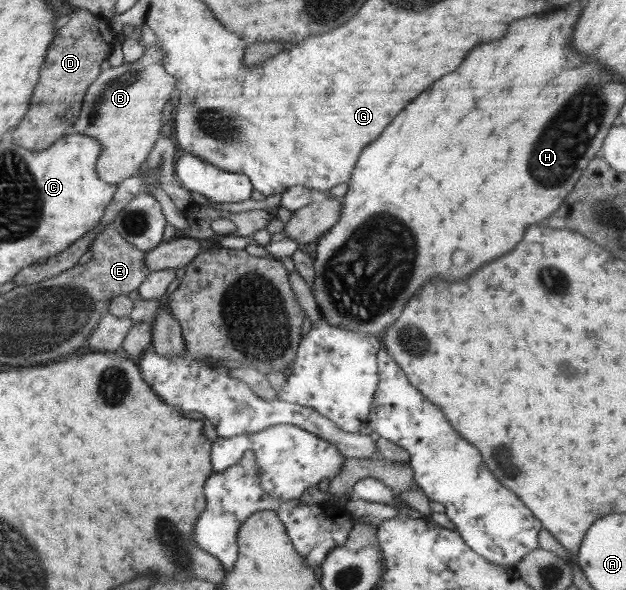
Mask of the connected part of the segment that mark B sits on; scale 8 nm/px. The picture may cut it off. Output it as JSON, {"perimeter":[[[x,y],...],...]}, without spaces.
{"perimeter":[[[158,44],[146,47],[144,54],[134,63],[102,70],[86,92],[81,112],[70,132],[97,139],[102,147],[96,173],[109,184],[119,184],[139,171],[163,126],[162,114],[171,100],[176,79],[162,67],[162,49]]]}

